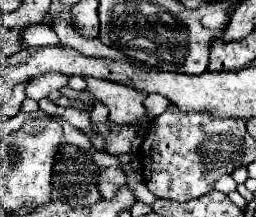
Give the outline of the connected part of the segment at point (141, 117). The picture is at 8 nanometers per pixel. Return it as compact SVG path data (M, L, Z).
M85 75L87 91L99 99L109 109L109 121L117 125L133 125L133 123L145 123L147 113L143 107L145 93L137 91L131 85L125 83L113 83L109 79L97 79L91 75Z

